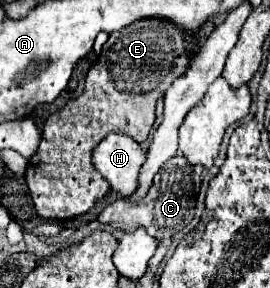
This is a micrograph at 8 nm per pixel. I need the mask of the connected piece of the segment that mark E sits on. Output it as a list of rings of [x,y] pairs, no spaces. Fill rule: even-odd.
[[[135,21],[125,29],[113,31],[97,59],[97,63],[89,69],[85,77],[85,91],[81,97],[69,101],[61,111],[49,115],[43,127],[43,139],[37,153],[29,159],[27,165],[27,187],[35,209],[45,219],[73,219],[77,215],[85,215],[101,197],[109,193],[107,179],[95,169],[91,153],[93,149],[107,137],[109,133],[123,133],[133,137],[137,143],[143,143],[155,123],[155,105],[157,99],[165,95],[165,91],[173,85],[181,73],[189,67],[187,49],[193,39],[185,33],[177,33],[173,25],[165,25],[165,21]]]

